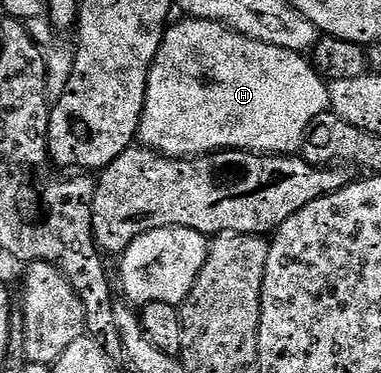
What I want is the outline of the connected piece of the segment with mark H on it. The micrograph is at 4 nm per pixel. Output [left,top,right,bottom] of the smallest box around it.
[139,16,331,158]

